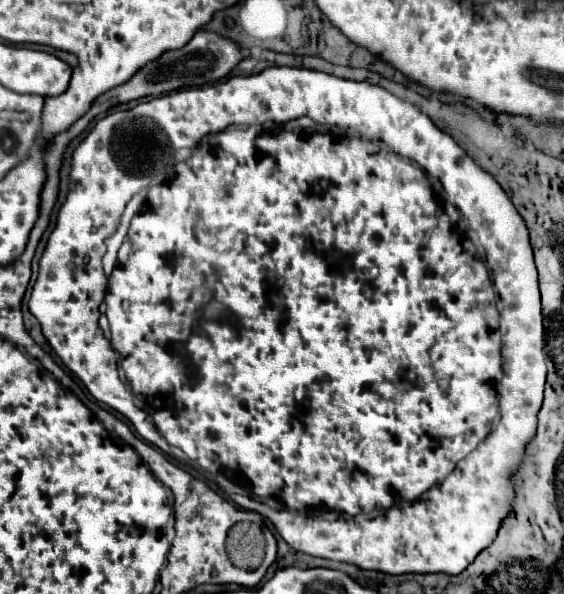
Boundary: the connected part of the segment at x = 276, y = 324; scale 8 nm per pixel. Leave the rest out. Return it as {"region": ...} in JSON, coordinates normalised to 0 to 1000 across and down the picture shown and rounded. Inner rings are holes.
{"region":[[[479,113],[479,116],[468,116],[468,120],[465,120],[465,123],[454,123],[454,126],[440,126],[440,130],[404,130],[404,133],[397,133],[397,136],[387,136],[387,140],[379,140],[379,143],[372,143],[372,146],[358,146],[358,150],[319,150],[319,153],[309,153],[309,157],[298,157],[298,160],[287,160],[287,163],[273,163],[273,167],[266,167],[266,170],[259,170],[259,173],[248,173],[248,177],[241,177],[241,180],[238,180],[238,184],[227,184],[227,187],[209,187],[209,190],[202,190],[202,194],[191,194],[191,197],[184,197],[184,200],[177,200],[177,204],[174,204],[174,207],[170,207],[170,210],[167,210],[167,217],[163,217],[163,221],[160,221],[160,224],[156,224],[156,231],[152,231],[152,234],[149,234],[149,237],[145,237],[145,241],[142,241],[142,244],[138,244],[138,247],[135,247],[135,251],[131,251],[131,258],[128,258],[128,274],[124,274],[124,318],[121,318],[121,332],[117,332],[117,338],[113,338],[113,342],[110,342],[110,345],[106,345],[106,352],[103,352],[103,369],[99,369],[99,382],[96,382],[96,389],[92,389],[92,392],[89,392],[89,399],[85,399],[85,409],[82,409],[82,419],[78,419],[78,426],[74,426],[74,433],[71,433],[71,460],[67,460],[67,470],[64,470],[64,476],[60,476],[60,487],[57,487],[57,497],[53,497],[53,510],[50,510],[50,517],[53,517],[53,527],[57,527],[57,530],[60,530],[60,534],[64,534],[64,537],[67,537],[67,540],[71,540],[71,551],[74,551],[74,561],[78,561],[78,567],[82,567],[82,574],[85,574],[85,577],[89,577],[89,584],[92,584],[92,588],[96,588],[96,591],[99,591],[99,598],[103,598],[103,601],[106,601],[106,608],[110,608],[110,611],[113,611],[113,614],[117,614],[117,618],[121,618],[121,621],[124,621],[124,625],[128,625],[128,628],[131,628],[131,631],[135,631],[135,635],[138,635],[138,638],[142,638],[142,641],[145,641],[145,645],[149,645],[149,648],[152,648],[152,655],[156,655],[156,658],[160,658],[160,662],[163,662],[163,668],[167,668],[167,672],[174,672],[174,675],[177,675],[177,678],[184,678],[184,682],[191,682],[191,685],[195,685],[195,689],[202,689],[202,692],[209,692],[209,695],[216,695],[216,699],[220,699],[220,702],[223,702],[223,705],[227,705],[227,709],[230,709],[230,712],[234,712],[234,719],[238,719],[238,722],[241,722],[241,726],[245,726],[245,732],[248,732],[248,736],[255,736],[255,739],[259,739],[259,742],[262,742],[262,746],[273,746],[273,749],[277,749],[277,753],[280,753],[280,756],[287,756],[287,759],[291,759],[291,763],[305,763],[305,756],[301,756],[301,753],[298,753],[298,746],[301,746],[301,749],[305,749],[305,753],[316,753],[316,756],[323,756],[323,759],[326,759],[326,763],[330,763],[330,766],[333,766],[333,769],[337,769],[337,773],[340,773],[340,776],[348,776],[348,779],[351,779],[351,783],[355,783],[355,786],[358,786],[358,790],[365,790],[365,793],[371,793],[371,795],[379,795],[379,796],[390,796],[390,800],[376,800],[376,810],[379,810],[379,813],[383,813],[383,816],[387,816],[387,820],[390,820],[390,823],[394,823],[394,827],[397,827],[397,830],[401,830],[401,833],[404,833],[404,837],[408,837],[408,840],[411,840],[411,843],[415,843],[415,847],[418,847],[418,850],[426,850],[426,854],[429,854],[429,857],[440,857],[440,860],[454,860],[454,864],[461,864],[461,867],[465,867],[465,870],[472,870],[472,874],[479,874],[479,877],[482,877],[482,880],[486,880],[486,887],[489,887],[489,891],[493,891],[493,897],[496,897],[496,901],[500,901],[500,907],[504,907],[504,911],[507,911],[507,914],[511,914],[511,918],[514,918],[514,921],[518,921],[518,924],[525,924],[525,928],[532,928],[532,931],[543,931],[543,934],[557,934],[557,938],[574,938],[574,941],[589,941],[589,944],[610,944],[610,948],[624,948],[624,951],[635,951],[635,955],[638,955],[638,958],[663,958],[663,961],[681,961],[681,965],[691,965],[691,968],[709,968],[709,965],[794,965],[794,968],[809,968],[809,965],[819,965],[819,961],[823,961],[823,958],[826,958],[826,955],[830,955],[830,951],[833,951],[833,948],[837,948],[837,944],[840,944],[840,941],[844,941],[844,934],[848,934],[848,931],[851,931],[851,928],[855,928],[855,924],[858,924],[858,921],[865,921],[865,918],[869,918],[869,914],[872,914],[872,911],[876,911],[876,904],[879,904],[879,894],[883,894],[883,887],[887,887],[887,874],[894,874],[894,867],[901,867],[901,864],[904,864],[904,850],[908,850],[908,837],[911,837],[911,823],[908,823],[908,810],[904,810],[904,796],[908,796],[908,793],[915,793],[915,786],[918,786],[918,779],[922,779],[922,776],[926,776],[926,769],[929,769],[929,746],[936,746],[936,742],[940,742],[940,739],[943,739],[943,736],[947,736],[947,732],[950,732],[950,695],[954,695],[954,692],[957,692],[957,685],[961,685],[961,658],[965,658],[965,645],[968,645],[968,608],[965,608],[965,588],[961,588],[961,584],[965,584],[965,551],[961,551],[961,527],[957,527],[957,490],[954,490],[954,463],[950,463],[950,449],[947,449],[947,433],[943,433],[943,416],[940,416],[940,406],[936,406],[936,386],[933,386],[933,379],[929,379],[929,372],[926,372],[926,369],[922,369],[922,362],[918,362],[918,355],[915,355],[915,352],[911,352],[911,345],[908,345],[908,342],[904,342],[904,335],[901,335],[901,328],[897,328],[897,325],[894,325],[894,322],[890,322],[890,315],[887,315],[887,311],[883,311],[883,308],[879,308],[879,305],[876,305],[876,301],[872,301],[872,298],[869,298],[869,295],[865,295],[865,291],[858,291],[858,288],[855,288],[855,285],[851,285],[851,281],[848,281],[848,278],[844,278],[844,274],[840,274],[840,271],[837,271],[837,268],[833,268],[833,264],[830,264],[830,261],[826,261],[826,258],[823,258],[823,254],[819,254],[819,251],[816,251],[816,247],[812,247],[812,244],[809,244],[809,241],[805,241],[805,234],[801,234],[801,231],[798,231],[798,227],[791,227],[791,224],[784,224],[784,221],[780,221],[780,217],[777,217],[777,214],[773,214],[773,210],[770,210],[770,207],[766,207],[766,204],[762,204],[762,197],[759,197],[759,194],[752,194],[752,190],[748,190],[748,187],[741,187],[741,184],[738,184],[738,180],[734,180],[734,177],[730,177],[730,173],[723,173],[723,170],[716,170],[716,167],[709,167],[709,163],[702,163],[702,160],[695,160],[695,157],[691,157],[691,153],[684,153],[684,150],[677,150],[677,146],[667,146],[667,143],[656,143],[656,140],[631,140],[631,136],[613,136],[613,133],[603,133],[603,130],[592,130],[592,126],[582,126],[582,123],[567,123],[567,120],[553,120],[553,116],[525,116],[525,113]],[[220,224],[270,224],[270,254],[266,254],[266,244],[262,244],[262,237],[259,237],[259,231],[255,231],[255,227],[220,227]],[[344,247],[348,247],[348,251],[351,251],[351,254],[344,254],[344,258],[340,258],[340,264],[337,264],[337,268],[330,268],[330,271],[326,271],[326,274],[330,274],[330,278],[333,278],[333,281],[316,281],[316,278],[312,278],[312,298],[309,298],[309,301],[305,301],[305,305],[301,305],[301,308],[294,308],[294,311],[280,311],[280,315],[277,315],[277,318],[270,318],[270,325],[266,325],[266,332],[262,332],[262,338],[259,338],[259,342],[255,342],[255,332],[254,332],[254,330],[241,330],[241,328],[250,328],[250,327],[252,327],[252,328],[254,328],[254,327],[257,327],[257,328],[259,328],[259,333],[261,333],[261,327],[262,327],[262,322],[264,322],[264,315],[266,315],[266,310],[268,310],[268,305],[270,305],[270,298],[273,298],[273,295],[277,295],[277,288],[280,288],[280,285],[284,285],[284,281],[291,281],[291,278],[298,278],[298,274],[301,274],[301,271],[309,271],[309,258],[312,258],[312,254],[316,254],[316,251],[344,251]],[[234,332],[236,332],[236,333],[243,333],[243,335],[245,335],[245,338],[246,338],[246,347],[252,347],[252,352],[248,352],[248,355],[245,355],[245,362],[241,362],[241,365],[238,365],[238,362],[239,362],[239,360],[241,360],[241,359],[243,359],[243,345],[241,345],[241,342],[239,342],[239,340],[238,340],[238,342],[236,342],[236,340],[232,340],[232,345],[230,345],[230,343],[229,343],[229,348],[227,348],[227,347],[225,347],[225,354],[222,354],[222,350],[220,350],[220,345],[223,345],[223,342],[227,342],[227,335],[234,335]],[[812,362],[816,362],[816,369],[823,369],[823,372],[826,372],[826,375],[830,375],[830,379],[833,379],[833,386],[837,386],[837,389],[840,389],[840,392],[844,392],[844,396],[848,396],[848,402],[851,402],[851,412],[855,412],[855,416],[858,416],[858,426],[862,426],[862,439],[865,439],[865,453],[869,453],[869,456],[865,456],[865,453],[862,453],[862,449],[858,449],[858,443],[855,443],[855,439],[851,439],[851,436],[848,436],[848,426],[844,426],[844,416],[840,416],[840,412],[837,412],[837,406],[833,406],[833,402],[830,402],[830,399],[826,399],[826,392],[823,392],[823,386],[819,386],[819,382],[816,382],[816,369],[812,369]],[[152,429],[156,429],[156,433],[160,433],[160,439],[156,439],[156,443],[152,443],[152,439],[149,439],[149,433],[152,433]],[[186,497],[188,497],[188,517],[191,517],[191,520],[188,520],[188,530],[191,530],[191,540],[195,540],[195,557],[199,557],[199,581],[195,581],[195,574],[193,574],[193,572],[191,572],[191,571],[190,571],[190,569],[188,569],[188,564],[184,564],[184,557],[181,557],[181,554],[177,554],[177,547],[174,547],[174,534],[177,534],[177,524],[174,524],[174,517],[177,517],[177,513],[179,513],[179,510],[181,510],[181,508],[183,508],[183,505],[184,505],[184,502],[186,502]],[[199,582],[200,582],[200,586],[202,586],[202,589],[204,589],[204,591],[206,591],[206,593],[209,593],[209,594],[211,594],[211,598],[216,598],[216,621],[220,621],[220,628],[223,628],[223,635],[227,635],[227,645],[230,645],[230,648],[234,648],[234,662],[238,662],[238,665],[241,665],[241,668],[243,668],[243,670],[245,670],[245,672],[248,672],[248,673],[250,673],[250,675],[252,675],[252,678],[254,678],[254,680],[255,680],[255,684],[257,684],[257,685],[259,685],[259,687],[262,687],[262,689],[268,689],[268,690],[270,690],[270,705],[273,705],[273,715],[277,715],[277,719],[280,719],[280,726],[284,726],[284,729],[287,729],[287,732],[291,732],[291,736],[294,736],[294,739],[291,739],[291,736],[287,736],[287,732],[284,732],[284,729],[280,729],[280,726],[277,726],[277,719],[270,719],[270,712],[262,712],[262,699],[255,699],[255,692],[248,692],[248,689],[245,689],[245,685],[241,685],[241,682],[238,682],[238,668],[234,668],[234,665],[227,665],[227,655],[223,655],[223,652],[220,652],[220,645],[216,645],[216,641],[213,641],[213,631],[209,631],[209,611],[206,611],[206,594],[202,594],[202,591],[199,591]],[[362,611],[365,611],[365,614],[369,614],[369,621],[376,621],[376,625],[372,625],[372,628],[379,628],[379,631],[362,631],[362,625],[348,625],[348,621],[355,621],[355,618],[362,618]]]}

